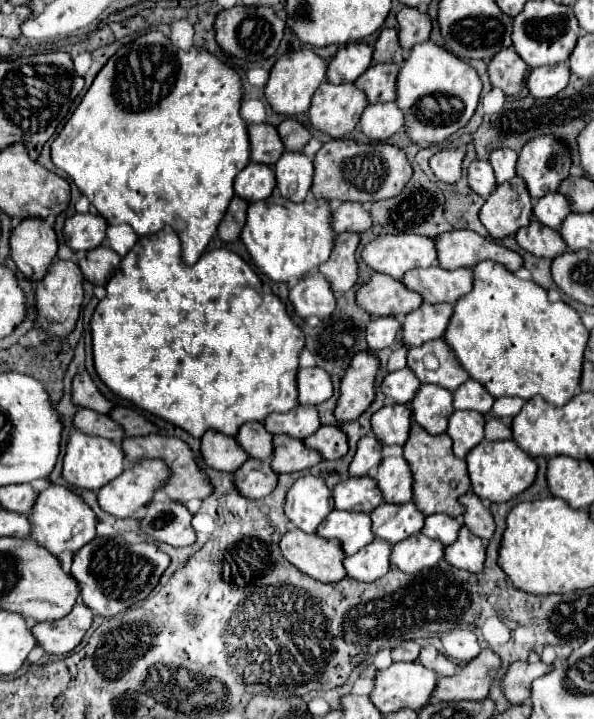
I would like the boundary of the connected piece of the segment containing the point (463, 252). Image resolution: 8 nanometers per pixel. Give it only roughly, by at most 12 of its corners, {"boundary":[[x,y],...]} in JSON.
{"boundary":[[457,229],[435,239],[443,269],[475,267],[483,259],[509,271],[523,257],[475,231]]}

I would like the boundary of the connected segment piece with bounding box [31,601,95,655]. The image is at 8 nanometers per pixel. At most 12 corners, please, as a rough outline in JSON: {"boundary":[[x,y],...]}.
{"boundary":[[81,601],[31,631],[45,653],[73,651],[95,613]]}

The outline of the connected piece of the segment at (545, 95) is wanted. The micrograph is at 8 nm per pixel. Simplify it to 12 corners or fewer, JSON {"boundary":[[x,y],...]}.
{"boundary":[[567,63],[537,67],[527,89],[539,99],[563,91],[571,71]]}

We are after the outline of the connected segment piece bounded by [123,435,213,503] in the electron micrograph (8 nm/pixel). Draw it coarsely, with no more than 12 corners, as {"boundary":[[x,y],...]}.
{"boundary":[[127,437],[127,465],[161,457],[171,469],[163,491],[205,499],[213,485],[179,437]]}

